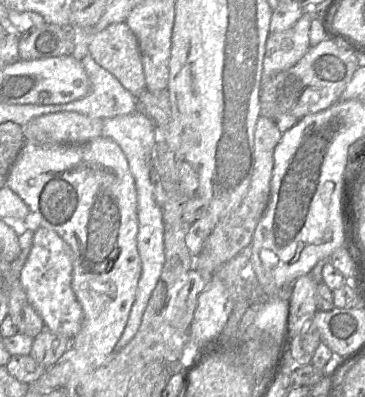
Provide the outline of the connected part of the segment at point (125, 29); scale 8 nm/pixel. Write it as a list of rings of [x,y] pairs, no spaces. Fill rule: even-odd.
[[[125,22],[114,23],[95,33],[89,41],[89,54],[98,65],[114,75],[137,98],[145,90],[145,76],[138,40]]]

